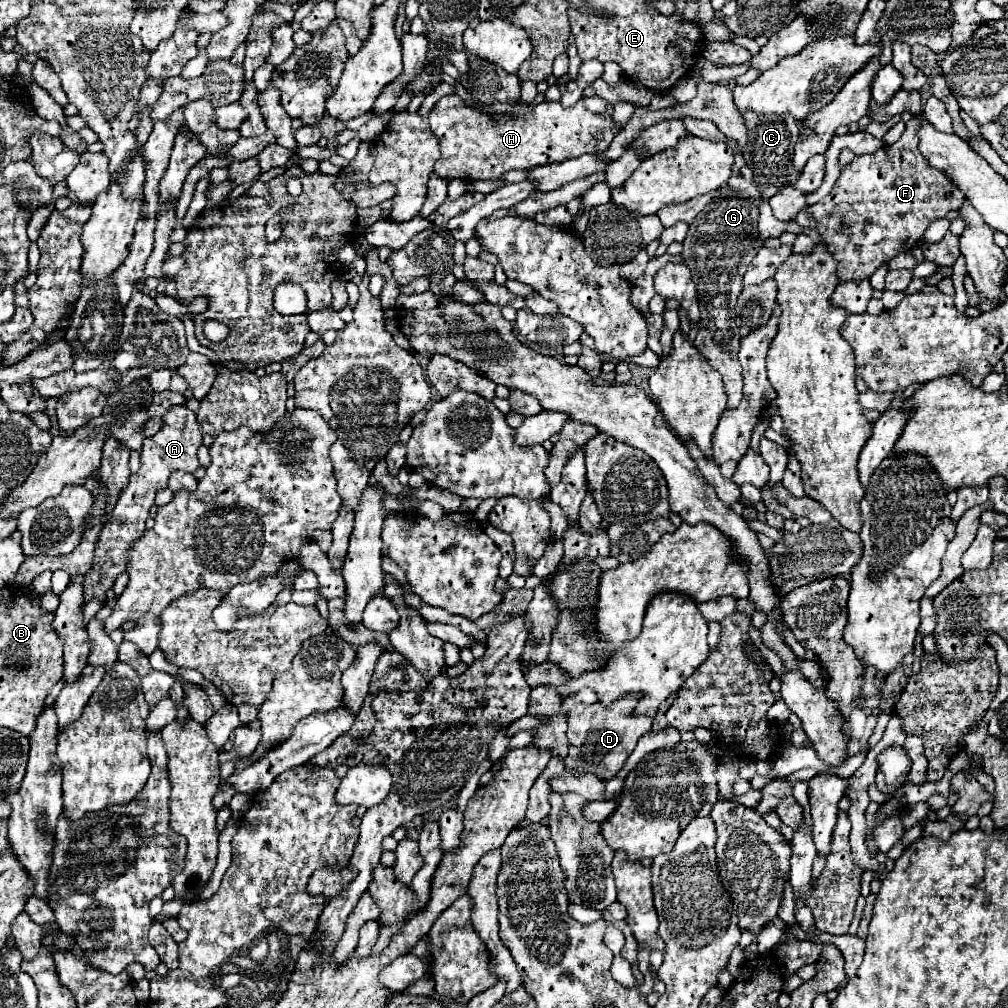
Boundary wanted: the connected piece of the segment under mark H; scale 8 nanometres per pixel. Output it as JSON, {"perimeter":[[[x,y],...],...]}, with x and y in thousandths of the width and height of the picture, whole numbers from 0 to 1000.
{"perimeter":[[[454,93],[437,97],[437,101],[427,111],[427,125],[429,125],[431,133],[435,135],[435,141],[438,147],[438,153],[431,163],[431,171],[442,179],[456,177],[462,181],[490,179],[504,169],[524,169],[530,165],[560,161],[563,157],[571,157],[577,153],[593,153],[593,151],[603,149],[609,135],[617,129],[617,125],[613,125],[607,119],[607,115],[583,111],[577,99],[565,107],[558,107],[556,101],[540,100],[538,103],[530,105],[530,109],[526,109],[520,115],[504,115],[504,113],[482,113],[482,111],[464,107],[456,99]]]}

